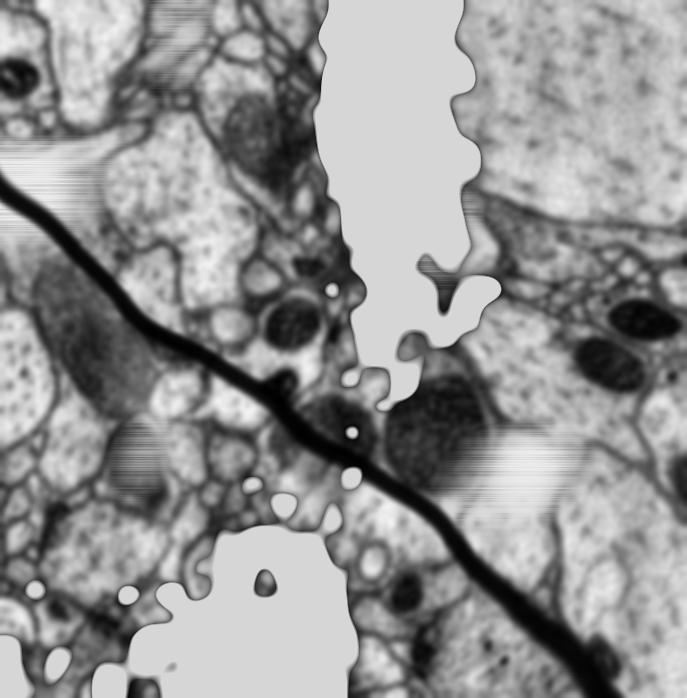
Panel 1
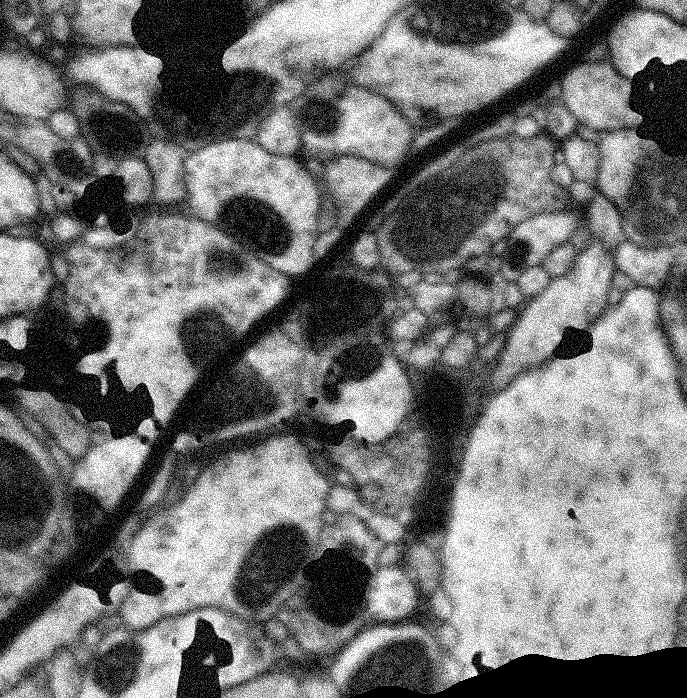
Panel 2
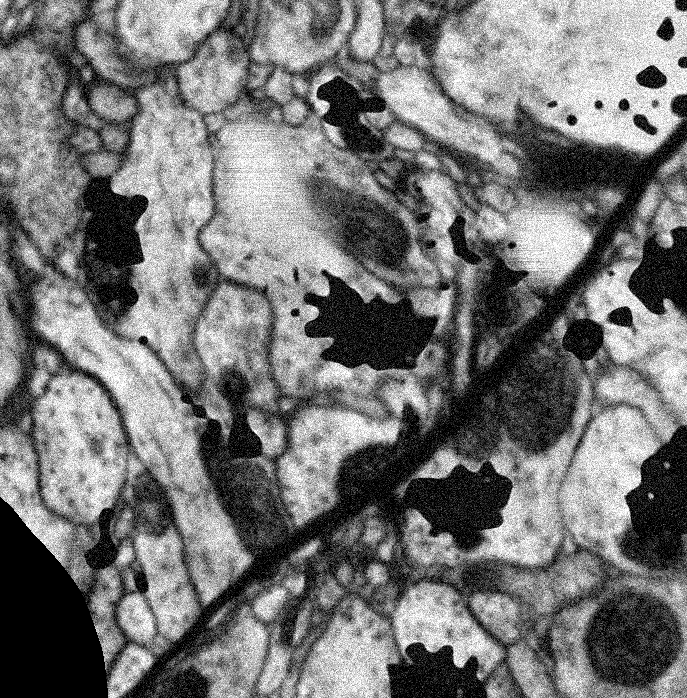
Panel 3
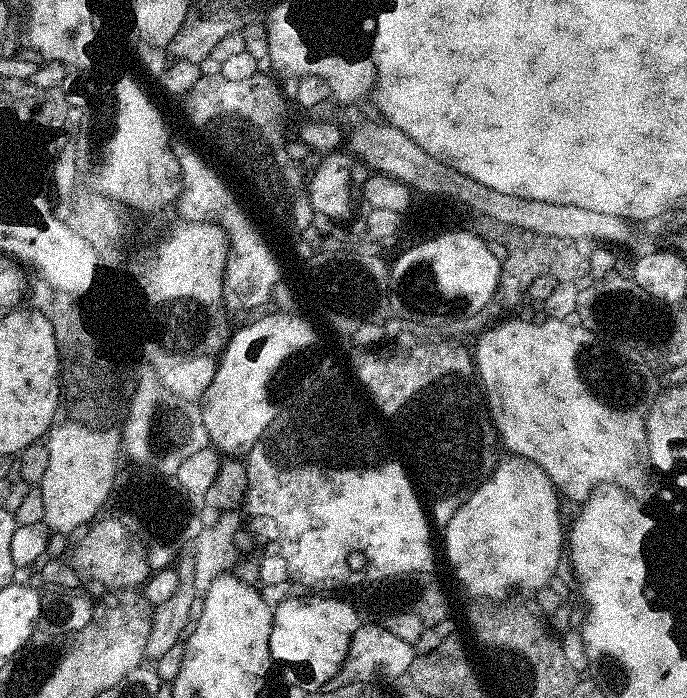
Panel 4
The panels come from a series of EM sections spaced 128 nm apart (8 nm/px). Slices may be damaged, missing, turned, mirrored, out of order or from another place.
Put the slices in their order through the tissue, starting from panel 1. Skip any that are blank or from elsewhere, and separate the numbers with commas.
1, 4, 2, 3

